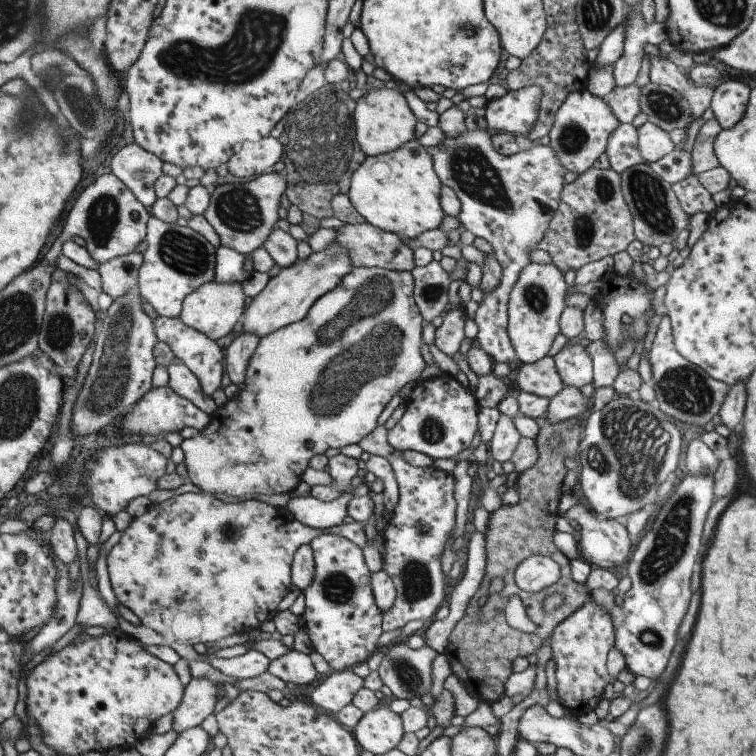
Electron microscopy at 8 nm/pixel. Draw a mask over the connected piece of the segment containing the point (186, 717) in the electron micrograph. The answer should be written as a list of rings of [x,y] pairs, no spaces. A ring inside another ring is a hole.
[[[191,678],[184,687],[183,697],[173,712],[173,726],[177,734],[183,730],[198,727],[207,716],[213,716],[222,692],[221,686],[208,678]]]

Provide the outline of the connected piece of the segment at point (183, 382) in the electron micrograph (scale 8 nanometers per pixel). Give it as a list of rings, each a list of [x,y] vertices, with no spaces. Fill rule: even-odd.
[[[170,364],[167,366],[169,374],[168,386],[180,396],[186,398],[206,414],[214,414],[217,409],[212,397],[204,396],[201,384],[196,375],[184,364]]]

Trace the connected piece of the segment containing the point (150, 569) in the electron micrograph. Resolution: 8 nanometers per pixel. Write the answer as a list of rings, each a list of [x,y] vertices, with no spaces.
[[[204,491],[184,493],[174,495],[170,499],[158,504],[148,502],[144,514],[132,519],[129,526],[122,531],[119,542],[110,550],[110,554],[107,557],[107,569],[117,602],[123,604],[136,614],[141,624],[152,628],[152,630],[161,634],[168,642],[190,644],[190,646],[198,644],[198,642],[206,644],[206,642],[218,642],[218,640],[222,640],[222,638],[226,638],[226,636],[234,633],[250,633],[255,628],[260,628],[266,620],[273,620],[278,613],[278,604],[294,588],[291,581],[291,564],[295,552],[300,546],[309,545],[313,538],[316,538],[323,532],[330,532],[333,535],[340,535],[350,539],[356,546],[363,549],[367,541],[364,529],[363,523],[355,521],[351,524],[340,523],[328,531],[321,531],[303,525],[298,520],[292,518],[292,515],[286,510],[272,507],[270,504],[257,499],[232,500]]]

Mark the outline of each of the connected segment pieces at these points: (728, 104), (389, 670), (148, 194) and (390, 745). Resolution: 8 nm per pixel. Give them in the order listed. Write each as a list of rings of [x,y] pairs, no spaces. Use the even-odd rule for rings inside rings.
[[[737,81],[721,82],[714,88],[711,108],[722,129],[733,128],[744,117],[751,90]]]
[[[407,640],[398,644],[392,642],[385,649],[385,655],[378,667],[378,674],[383,682],[395,696],[395,698],[420,698],[423,694],[430,693],[432,686],[432,661],[438,653],[431,646],[422,646],[412,649]]]
[[[133,142],[119,150],[110,164],[110,172],[122,180],[147,209],[152,208],[157,199],[155,182],[163,175],[163,160]]]
[[[377,706],[362,715],[352,733],[361,750],[383,755],[396,749],[405,732],[401,715],[386,706]]]

